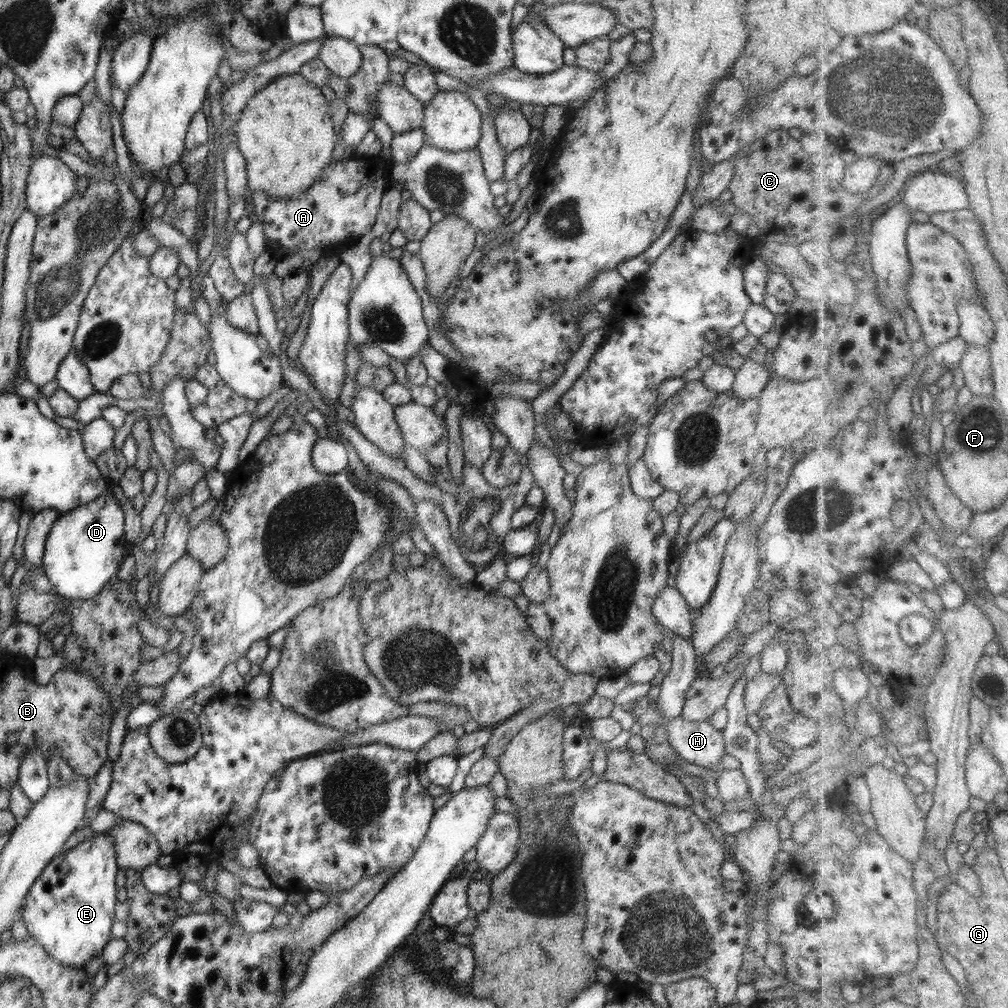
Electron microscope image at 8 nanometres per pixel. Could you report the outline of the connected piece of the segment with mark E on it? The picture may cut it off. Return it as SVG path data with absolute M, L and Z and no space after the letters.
M96 833L72 850L66 850L60 856L53 858L42 871L38 880L34 881L28 896L25 898L22 912L22 922L29 936L44 947L44 950L62 966L85 966L93 956L101 954L104 947L112 939L110 930L115 919L116 874L118 863L109 833Z

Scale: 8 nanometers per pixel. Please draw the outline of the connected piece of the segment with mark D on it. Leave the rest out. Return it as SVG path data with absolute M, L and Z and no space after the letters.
M106 490L96 500L60 515L46 539L41 568L52 584L53 592L60 598L87 600L97 596L113 576L117 576L122 563L128 556L129 544L130 542L125 538L121 504L112 492Z

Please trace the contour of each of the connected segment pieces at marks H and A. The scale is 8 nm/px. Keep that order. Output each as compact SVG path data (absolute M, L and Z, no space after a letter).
M682 715L666 719L665 733L670 746L684 761L714 772L725 752L722 730L708 721L691 721Z
M355 158L343 161L330 161L322 170L318 180L312 184L310 190L290 199L275 199L262 192L251 194L256 220L262 223L262 230L267 238L267 251L273 262L281 258L292 256L302 250L324 249L327 247L342 247L347 243L357 243L360 237L368 235L374 226L381 198L386 191L386 181L391 164L384 158Z

